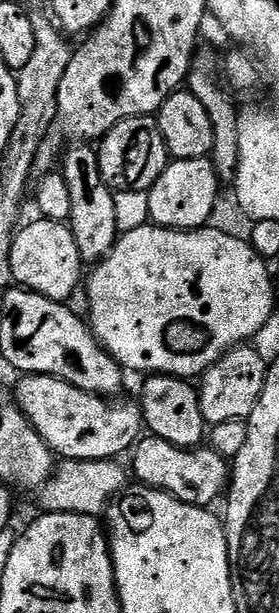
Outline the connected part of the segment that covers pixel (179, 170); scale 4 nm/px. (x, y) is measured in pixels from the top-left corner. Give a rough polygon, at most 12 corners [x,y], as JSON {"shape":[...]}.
{"shape":[[209,157],[173,159],[150,189],[163,229],[208,226],[217,205]]}

